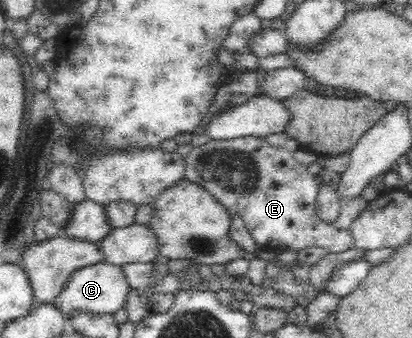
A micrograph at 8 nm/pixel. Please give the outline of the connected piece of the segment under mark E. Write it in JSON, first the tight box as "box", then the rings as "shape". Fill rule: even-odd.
{"box":[186,135,354,253],"shape":[[[253,135],[232,139],[210,139],[203,146],[192,148],[186,157],[186,180],[205,188],[213,197],[225,204],[232,215],[240,215],[257,248],[270,251],[298,251],[311,246],[327,248],[330,253],[343,252],[354,247],[353,232],[338,230],[318,218],[316,199],[319,195],[321,177],[311,175],[307,166],[299,164],[294,152],[273,147],[263,137]]]}

